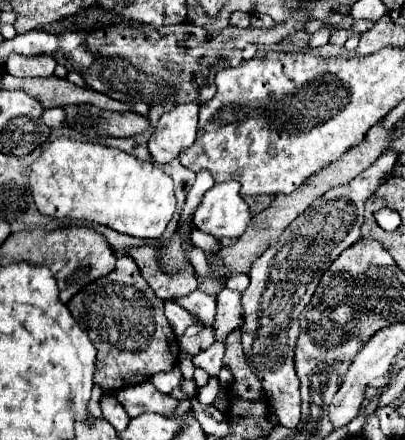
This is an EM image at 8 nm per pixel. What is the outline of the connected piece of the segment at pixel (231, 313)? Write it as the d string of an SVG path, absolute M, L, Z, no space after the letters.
M223 287L221 293L217 295L217 317L213 323L217 339L229 335L239 325L241 325L241 293Z

